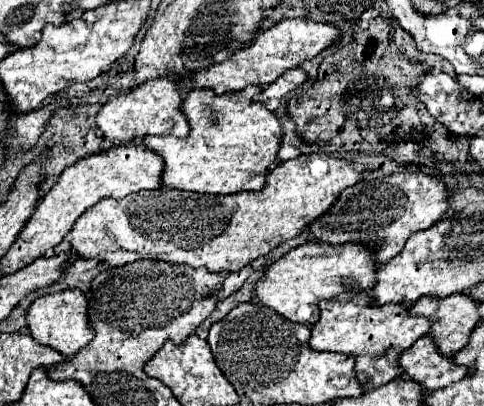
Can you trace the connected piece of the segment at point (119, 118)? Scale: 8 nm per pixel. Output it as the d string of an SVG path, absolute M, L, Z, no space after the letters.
M166 77L144 81L128 91L116 91L98 111L96 125L104 133L108 141L114 145L130 143L132 139L144 137L144 135L174 135L174 137L186 137L190 127L180 111L180 89L176 81L170 81Z

